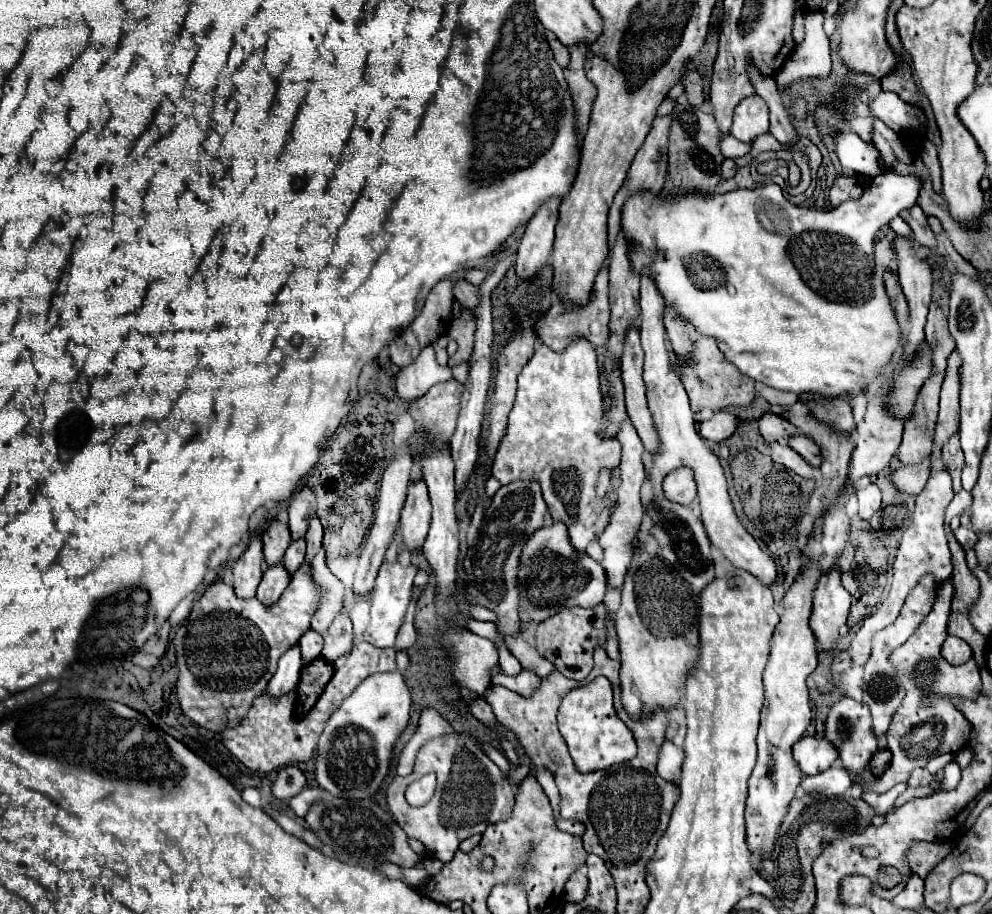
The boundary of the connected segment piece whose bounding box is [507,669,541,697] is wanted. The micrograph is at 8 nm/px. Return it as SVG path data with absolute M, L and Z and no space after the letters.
M523 669L519 675L511 677L511 683L509 683L507 687L513 689L513 691L517 691L517 693L521 693L523 697L527 697L527 695L531 695L531 691L539 685L539 681L541 681L541 677L539 677L535 671Z

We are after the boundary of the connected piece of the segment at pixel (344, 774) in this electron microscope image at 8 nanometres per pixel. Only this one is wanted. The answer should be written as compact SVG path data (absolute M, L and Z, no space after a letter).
M407 651L397 653L397 671L376 673L365 679L353 693L353 715L351 715L351 695L343 699L337 711L331 713L319 735L317 747L317 767L315 779L319 787L335 797L343 799L369 799L385 783L395 743L401 739L409 723L411 695L404 680L404 673L411 665Z

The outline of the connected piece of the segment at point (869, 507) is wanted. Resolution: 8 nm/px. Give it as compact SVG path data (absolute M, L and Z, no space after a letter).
M867 485L865 489L857 491L857 499L859 499L859 517L861 519L871 519L871 515L881 507L881 493L877 489L877 485Z

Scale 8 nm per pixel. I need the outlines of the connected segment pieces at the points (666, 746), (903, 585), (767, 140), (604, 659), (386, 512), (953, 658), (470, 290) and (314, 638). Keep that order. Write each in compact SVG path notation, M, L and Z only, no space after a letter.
M665 741L659 751L659 761L657 761L657 773L671 783L679 783L679 771L683 763L683 749L673 745L671 741Z
M941 467L939 471L935 471L929 477L927 487L917 495L917 503L915 503L915 511L913 511L913 521L911 525L905 529L903 539L899 543L899 551L897 557L893 561L893 581L891 581L891 591L887 595L887 599L881 603L879 611L875 615L869 615L861 629L855 633L855 637L851 639L851 647L849 647L849 655L851 655L851 663L853 667L863 667L869 659L869 651L871 651L871 637L873 633L877 633L879 629L887 627L891 621L897 619L907 593L917 585L917 581L921 579L921 575L925 575L927 571L931 571L939 581L949 579L953 573L951 567L951 553L949 553L949 545L945 533L945 509L953 499L953 487L951 487L951 475L945 467Z
M765 133L765 135L759 135L759 137L753 141L751 155L759 155L759 153L763 153L763 151L773 151L773 149L785 149L785 145L779 143L771 133Z
M597 647L597 649L595 649L595 667L593 667L593 671L591 671L591 679L599 677L599 675L605 675L605 677L613 683L613 689L615 689L615 701L621 701L619 671L621 671L621 663L609 659L607 653L605 653L605 649L603 649L603 647Z
M405 447L405 451L401 455L397 455L385 469L383 473L383 479L381 479L381 487L379 487L379 501L377 501L377 509L375 509L375 521L373 521L373 527L361 547L361 555L359 555L359 565L357 565L357 571L355 571L355 583L353 583L353 591L355 593L371 593L371 587L375 585L375 579L377 579L377 573L379 573L379 567L383 563L383 557L385 557L385 549L389 547L391 543L391 537L395 533L395 527L397 527L397 521L399 521L399 513L401 513L401 507L405 503L405 495L407 495L407 483L411 481L409 479L409 471L411 471L411 465L413 465L413 455L411 451Z
M947 637L945 643L943 643L943 657L949 663L961 665L961 663L969 661L973 657L973 653L971 653L971 647L963 639L959 639L959 637Z
M459 277L455 281L453 293L455 293L455 299L461 303L461 307L469 307L471 311L475 311L477 301L479 301L479 289L475 285L471 285L469 281L465 281L463 277Z
M309 629L301 639L299 639L299 645L301 645L301 655L303 655L303 663L311 663L313 659L317 659L321 655L321 649L323 649L323 637L321 633L317 633L315 629Z

